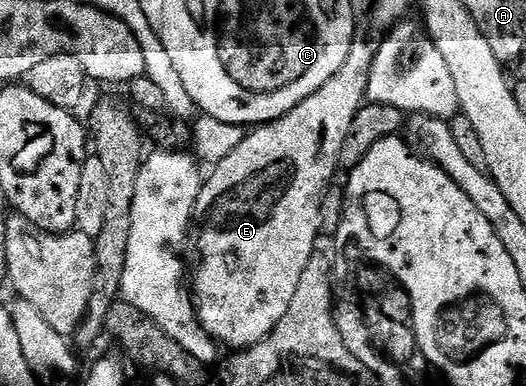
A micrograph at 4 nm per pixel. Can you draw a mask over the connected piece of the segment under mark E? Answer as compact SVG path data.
M362 35L355 36L344 67L340 67L340 71L336 71L336 75L332 75L332 79L328 79L328 83L324 83L324 87L320 87L320 91L308 95L308 99L304 99L296 107L292 107L292 111L288 111L280 119L270 121L267 125L251 128L247 132L244 143L240 143L240 147L236 147L236 151L232 151L232 155L228 155L228 159L213 166L209 170L210 177L208 173L208 176L203 180L202 190L198 196L198 202L194 204L193 212L193 216L198 217L199 229L198 270L195 273L193 270L192 273L192 296L194 308L198 310L198 321L204 327L207 335L214 338L219 346L227 345L230 351L248 349L251 345L260 343L276 327L276 323L280 323L280 319L284 319L284 311L288 311L288 303L292 303L292 295L296 295L296 286L300 284L300 275L304 275L305 258L315 252L317 245L314 244L317 243L318 237L320 238L318 224L320 223L322 196L326 194L326 188L335 180L334 172L339 172L340 147L344 147L344 139L348 135L348 127L352 127L352 119L356 119L356 111L364 104L372 63L377 53L376 41L370 37L362 37Z

